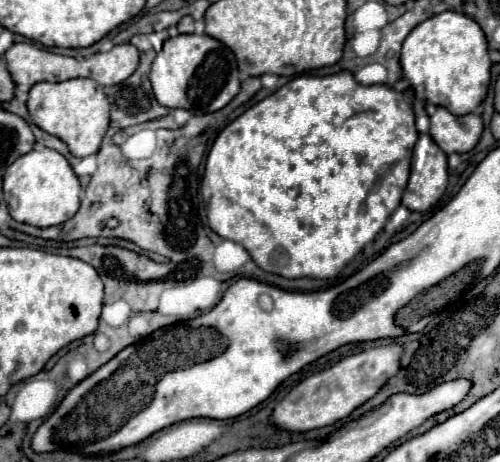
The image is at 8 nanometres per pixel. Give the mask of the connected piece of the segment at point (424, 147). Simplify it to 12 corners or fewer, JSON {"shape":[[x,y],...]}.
{"shape":[[422,133],[402,205],[430,211],[448,185],[446,153]]}

